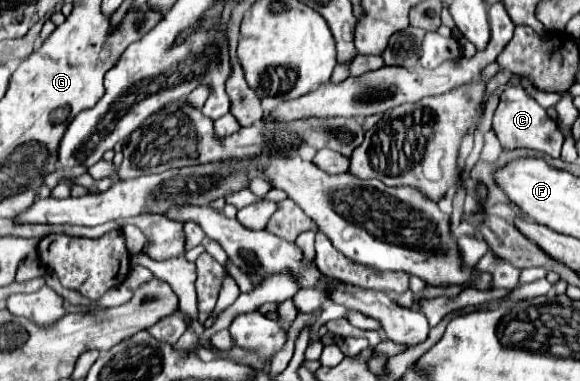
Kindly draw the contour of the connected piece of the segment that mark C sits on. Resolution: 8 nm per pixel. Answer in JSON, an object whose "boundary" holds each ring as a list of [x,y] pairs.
{"boundary":[[[521,85],[507,87],[501,93],[499,105],[493,115],[493,131],[501,141],[503,149],[533,149],[547,153],[551,157],[559,157],[561,153],[561,145],[563,145],[561,131],[557,129],[557,125],[553,125],[547,111],[535,99],[531,99]]]}

